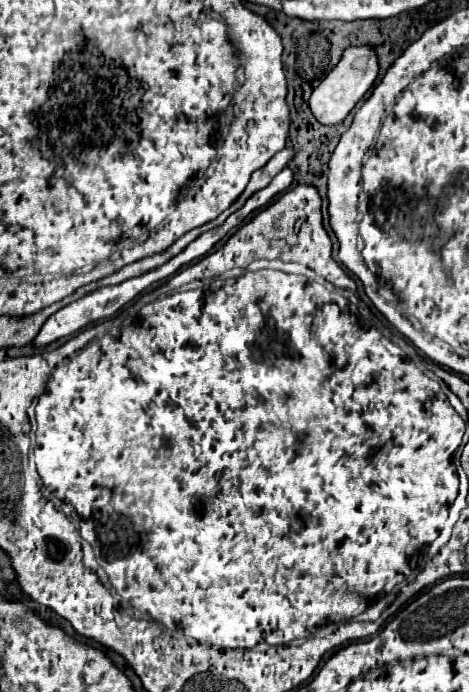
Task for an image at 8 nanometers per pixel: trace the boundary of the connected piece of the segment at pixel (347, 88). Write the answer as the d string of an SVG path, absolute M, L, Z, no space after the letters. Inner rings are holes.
M370 44L364 46L350 46L344 50L340 62L330 70L330 74L314 88L312 96L310 96L310 110L314 114L314 118L320 124L332 126L332 124L340 124L346 114L356 106L356 102L374 86L376 78L378 78L378 54L376 48Z

